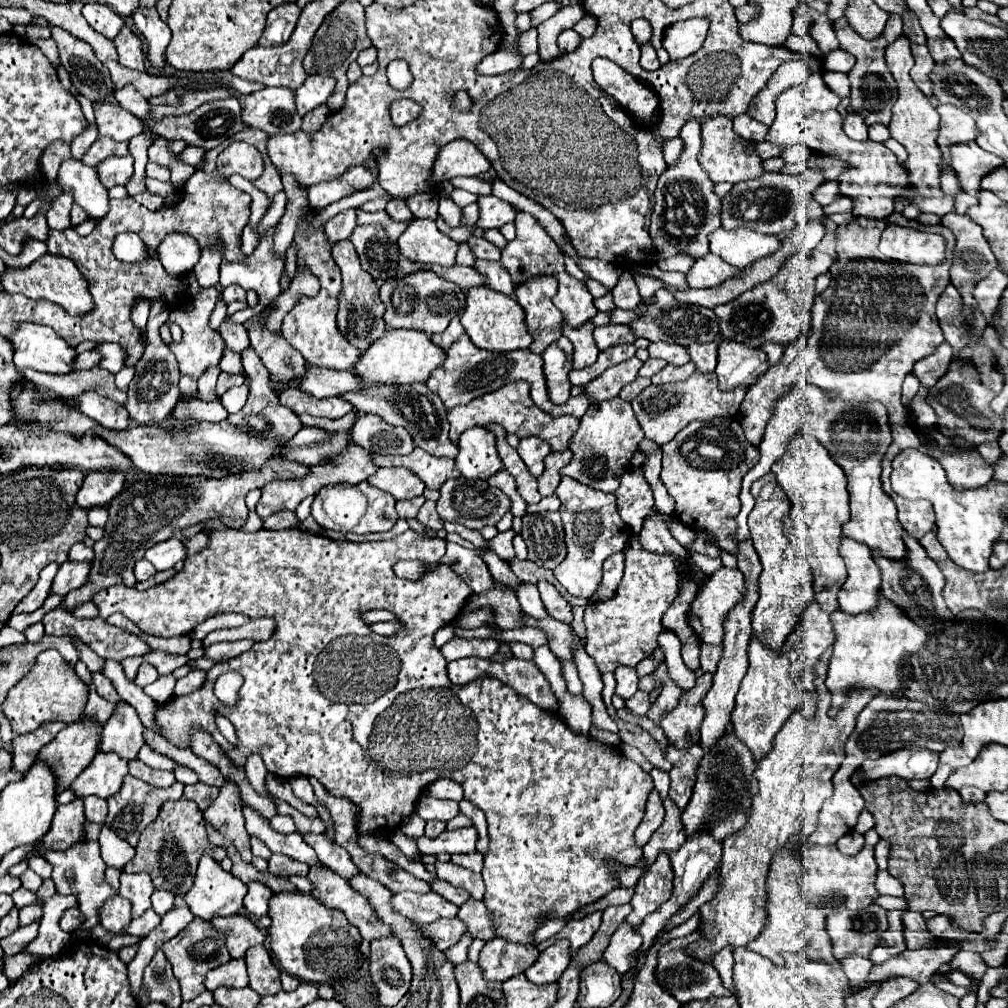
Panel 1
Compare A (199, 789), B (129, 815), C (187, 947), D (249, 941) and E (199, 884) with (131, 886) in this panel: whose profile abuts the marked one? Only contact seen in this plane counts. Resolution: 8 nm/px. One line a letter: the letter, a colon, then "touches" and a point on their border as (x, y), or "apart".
A: apart
B: apart
C: apart
D: apart
E: apart

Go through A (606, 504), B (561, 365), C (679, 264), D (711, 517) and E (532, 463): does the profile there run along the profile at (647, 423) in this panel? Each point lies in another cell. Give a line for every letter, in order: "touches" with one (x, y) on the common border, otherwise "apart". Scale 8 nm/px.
A: apart
B: apart
C: apart
D: touches (699, 420)
E: apart

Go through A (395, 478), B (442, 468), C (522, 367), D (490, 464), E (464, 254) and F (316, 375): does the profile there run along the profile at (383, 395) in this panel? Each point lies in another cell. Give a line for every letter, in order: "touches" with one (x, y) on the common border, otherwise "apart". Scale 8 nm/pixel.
A: apart
B: touches (433, 454)
C: touches (437, 395)
D: touches (457, 452)
E: apart
F: touches (352, 391)

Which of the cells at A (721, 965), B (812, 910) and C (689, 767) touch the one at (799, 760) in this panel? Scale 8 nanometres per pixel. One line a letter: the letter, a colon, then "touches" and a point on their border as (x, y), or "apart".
A: touches (720, 950)
B: touches (766, 895)
C: apart

